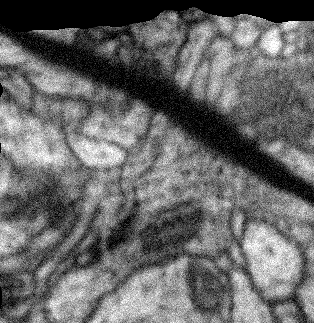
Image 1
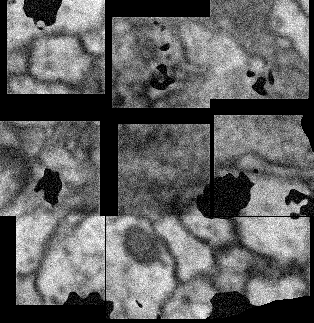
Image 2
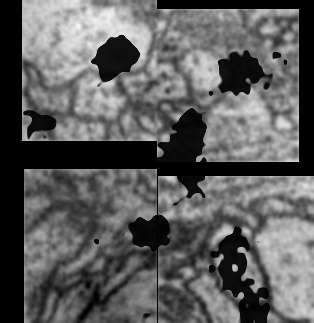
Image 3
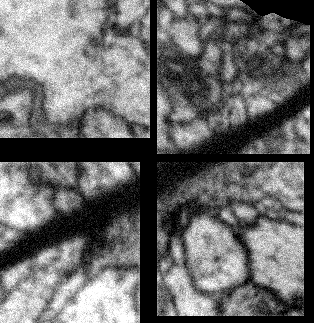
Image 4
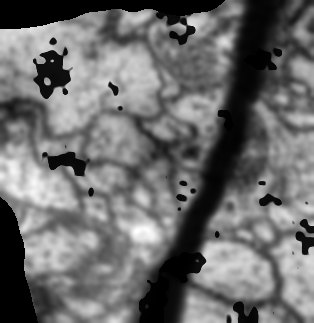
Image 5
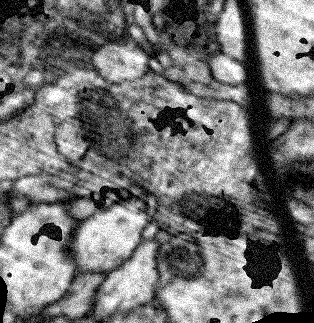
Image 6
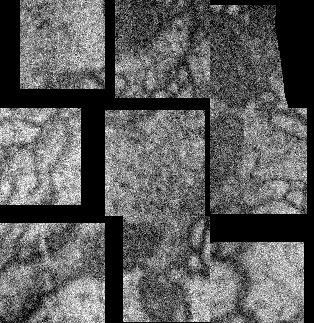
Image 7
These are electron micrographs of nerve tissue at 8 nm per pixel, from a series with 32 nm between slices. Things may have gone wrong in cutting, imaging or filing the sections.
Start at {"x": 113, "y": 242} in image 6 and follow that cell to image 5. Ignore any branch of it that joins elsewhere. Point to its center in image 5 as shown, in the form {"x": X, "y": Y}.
{"x": 235, "y": 267}

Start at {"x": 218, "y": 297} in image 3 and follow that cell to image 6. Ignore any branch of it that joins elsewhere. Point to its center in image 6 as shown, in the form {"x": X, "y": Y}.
{"x": 124, "y": 291}

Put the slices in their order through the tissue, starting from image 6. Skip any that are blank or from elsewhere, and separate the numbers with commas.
6, 1, 7, 5, 4, 2, 3

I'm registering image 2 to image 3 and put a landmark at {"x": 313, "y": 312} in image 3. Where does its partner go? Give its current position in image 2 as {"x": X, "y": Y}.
{"x": 285, "y": 245}

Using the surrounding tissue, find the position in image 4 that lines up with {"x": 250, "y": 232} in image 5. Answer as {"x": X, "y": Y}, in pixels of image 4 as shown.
{"x": 236, "y": 215}

